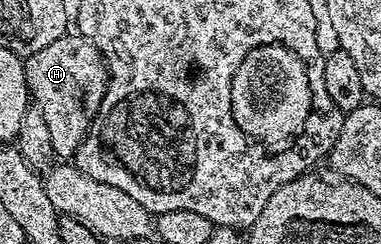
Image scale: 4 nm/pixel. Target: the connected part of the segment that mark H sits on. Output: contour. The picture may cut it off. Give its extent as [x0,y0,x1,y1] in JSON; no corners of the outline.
[25,33,110,161]

